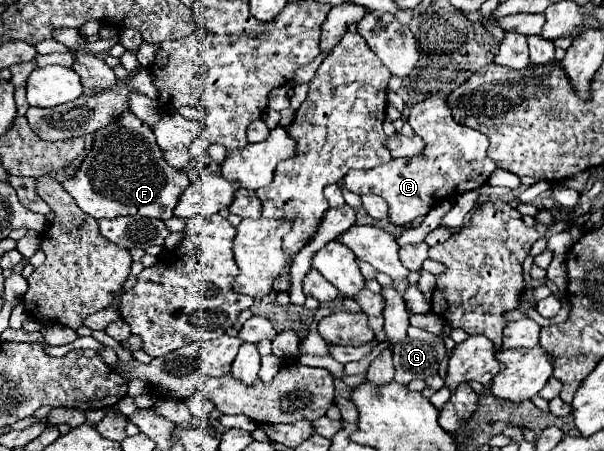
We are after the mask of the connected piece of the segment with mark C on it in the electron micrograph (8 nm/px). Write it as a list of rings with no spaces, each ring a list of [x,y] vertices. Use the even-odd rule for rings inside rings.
[[[431,97],[413,105],[407,123],[416,135],[423,138],[425,147],[415,157],[391,159],[379,167],[367,171],[349,171],[343,183],[357,195],[379,195],[389,203],[389,223],[401,229],[413,227],[419,217],[425,217],[439,201],[453,199],[465,191],[473,191],[487,183],[491,173],[497,169],[495,161],[487,155],[489,141],[483,133],[455,123],[451,107],[443,97]],[[445,139],[461,139],[445,141]]]

